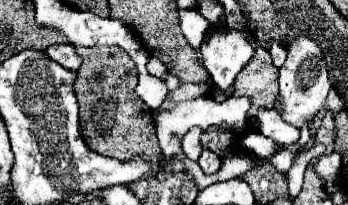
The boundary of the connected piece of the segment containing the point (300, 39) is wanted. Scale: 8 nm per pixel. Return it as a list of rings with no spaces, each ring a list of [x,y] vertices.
[[[296,36],[288,46],[288,58],[284,66],[280,68],[280,96],[284,102],[282,118],[288,124],[302,128],[302,124],[310,122],[318,114],[318,110],[324,106],[330,86],[332,84],[328,78],[328,68],[326,68],[322,48],[308,36]]]

